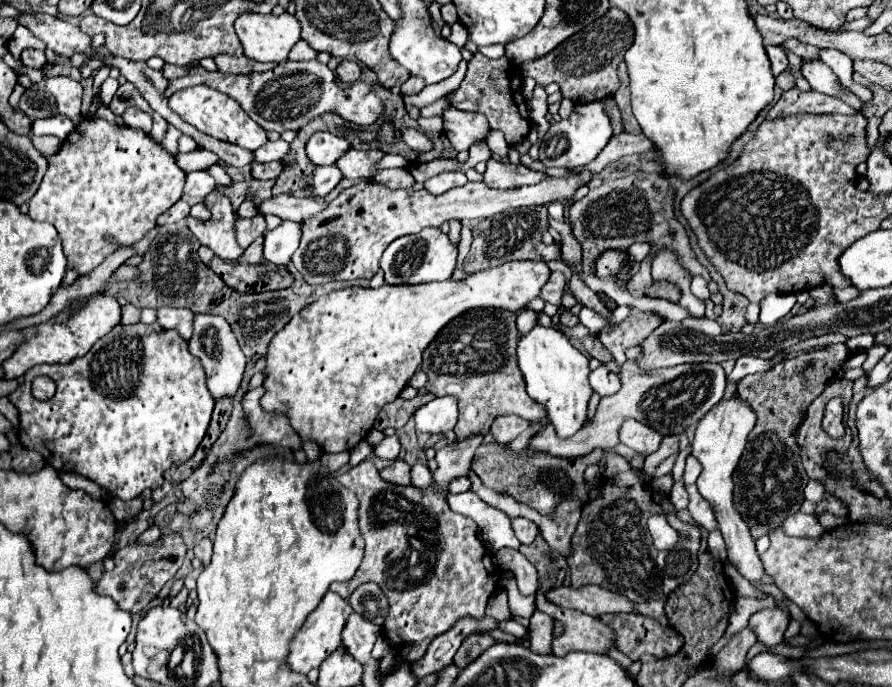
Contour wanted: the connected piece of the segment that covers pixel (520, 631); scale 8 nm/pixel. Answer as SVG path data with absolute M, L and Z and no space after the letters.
M503 620L503 622L499 622L499 630L507 632L507 634L513 634L513 636L517 636L517 638L527 636L527 628L521 626L521 624L515 622L515 620Z

